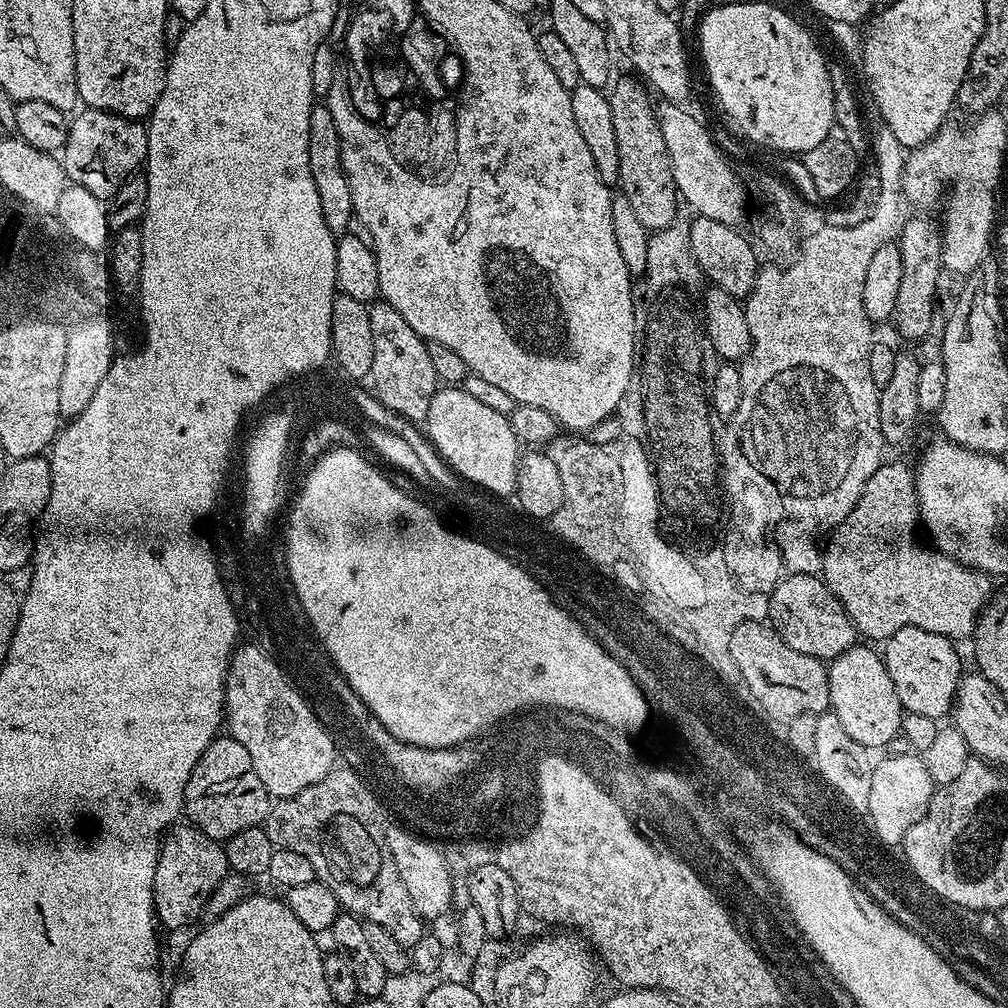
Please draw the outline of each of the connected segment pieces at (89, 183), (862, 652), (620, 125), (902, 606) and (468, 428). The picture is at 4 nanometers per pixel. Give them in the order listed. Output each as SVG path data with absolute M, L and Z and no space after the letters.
M85 107L80 111L71 117L68 125L68 137L62 149L64 175L71 183L90 190L101 202L108 202L124 179L147 161L148 129L139 120L128 120L106 110Z
M853 646L827 665L828 702L830 710L842 722L842 730L862 742L870 750L887 749L888 743L902 732L905 711L898 702L898 690L890 682L890 674L884 665L883 655L875 647Z
M639 79L636 80L616 80L611 85L612 92L610 91L608 96L610 115L614 117L614 134L618 138L618 188L630 198L642 226L647 228L649 233L655 234L667 225L673 212L677 210L678 193L670 154L667 153L666 141L662 138L662 130L656 117L657 109L654 104L652 108L653 97L649 89Z
M881 463L870 482L866 482L854 510L831 533L828 549L822 552L822 579L838 602L842 602L844 613L852 620L857 633L868 639L865 641L889 640L894 630L902 630L902 626L918 626L930 630L930 634L942 634L953 642L967 641L976 630L980 613L992 598L993 577L978 569L965 568L946 553L933 550L920 541L916 533L916 528L921 527L920 504L913 469L904 464L888 463Z
M444 386L430 398L430 410L426 410L423 423L433 447L461 481L492 496L516 491L516 465L520 462L522 448L509 417L470 398L463 387Z

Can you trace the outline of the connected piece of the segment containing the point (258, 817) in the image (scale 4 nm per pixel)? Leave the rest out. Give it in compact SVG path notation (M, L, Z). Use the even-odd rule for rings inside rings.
M231 734L217 735L186 782L183 811L186 816L188 812L187 819L212 840L223 842L247 828L261 827L269 807L268 791L258 778L258 770L254 770L254 762L250 762L250 754L246 754L246 746Z

